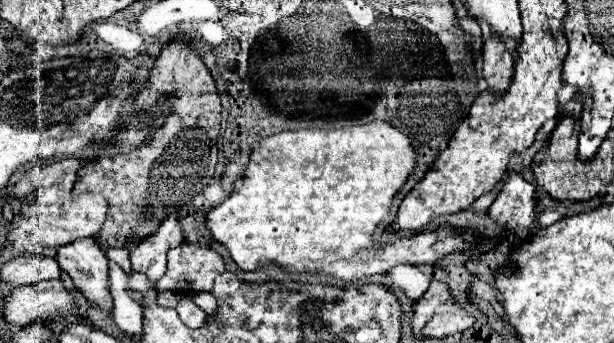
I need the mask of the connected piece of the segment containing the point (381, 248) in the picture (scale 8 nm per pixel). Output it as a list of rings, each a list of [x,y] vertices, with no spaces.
[[[384,120],[338,130],[308,128],[272,134],[256,142],[242,178],[242,186],[206,214],[206,228],[218,244],[226,246],[240,270],[256,272],[258,268],[274,264],[284,268],[288,272],[288,280],[292,282],[304,282],[296,280],[296,274],[314,274],[350,284],[374,274],[384,274],[398,264],[434,264],[456,250],[468,250],[482,242],[482,238],[474,234],[458,236],[450,228],[394,238],[392,244],[378,242],[374,230],[388,214],[394,194],[402,188],[412,170],[414,148],[408,136]]]

